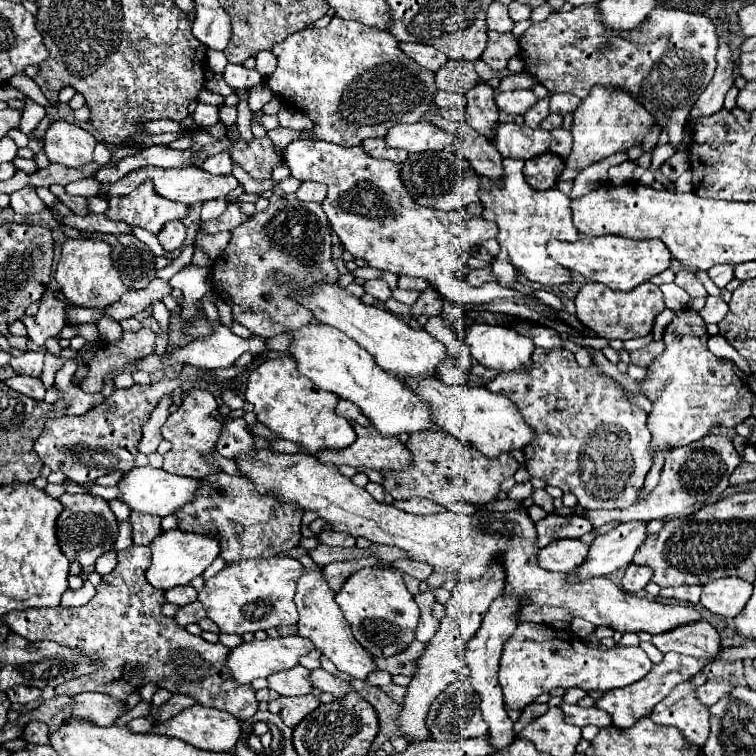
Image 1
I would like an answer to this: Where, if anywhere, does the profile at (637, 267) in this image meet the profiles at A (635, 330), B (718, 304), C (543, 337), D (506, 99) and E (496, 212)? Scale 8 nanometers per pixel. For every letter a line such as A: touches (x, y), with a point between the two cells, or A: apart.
A: touches (616, 289)
B: apart
C: apart
D: apart
E: touches (554, 259)

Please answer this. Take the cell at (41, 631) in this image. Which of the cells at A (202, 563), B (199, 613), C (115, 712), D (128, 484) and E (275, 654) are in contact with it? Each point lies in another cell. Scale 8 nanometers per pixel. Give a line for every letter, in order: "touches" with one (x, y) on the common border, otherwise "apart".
A: touches (147, 570)
B: touches (178, 622)
C: touches (101, 693)
D: apart
E: touches (231, 676)

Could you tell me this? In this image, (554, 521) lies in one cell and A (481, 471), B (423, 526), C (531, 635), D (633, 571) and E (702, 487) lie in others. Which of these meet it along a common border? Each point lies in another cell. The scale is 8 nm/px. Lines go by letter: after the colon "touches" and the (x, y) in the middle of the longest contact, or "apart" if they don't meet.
A: apart
B: touches (536, 535)
C: apart
D: apart
E: touches (589, 520)

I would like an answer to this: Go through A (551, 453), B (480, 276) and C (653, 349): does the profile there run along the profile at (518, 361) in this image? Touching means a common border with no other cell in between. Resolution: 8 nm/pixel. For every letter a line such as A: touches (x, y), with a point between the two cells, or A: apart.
A: touches (520, 368)
B: apart
C: apart

